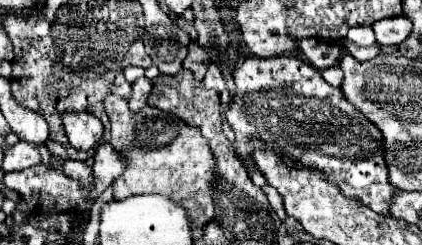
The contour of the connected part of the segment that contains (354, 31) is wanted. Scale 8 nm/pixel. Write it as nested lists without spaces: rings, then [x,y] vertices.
[[[351,28],[349,34],[347,34],[347,38],[351,42],[359,44],[359,46],[373,46],[373,44],[377,44],[373,28]]]

